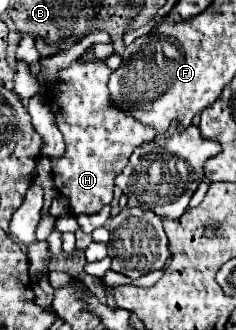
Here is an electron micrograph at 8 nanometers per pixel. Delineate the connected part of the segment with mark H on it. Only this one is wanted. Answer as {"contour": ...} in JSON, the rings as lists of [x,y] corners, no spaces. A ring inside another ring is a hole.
{"contour":[[[102,61],[72,63],[50,85],[56,125],[66,141],[66,153],[52,163],[52,175],[56,189],[70,199],[70,211],[74,215],[98,213],[108,205],[112,201],[114,179],[126,167],[132,151],[138,145],[150,143],[156,135],[154,129],[144,127],[132,117],[126,119],[122,111],[110,107],[106,87],[110,73]]]}

